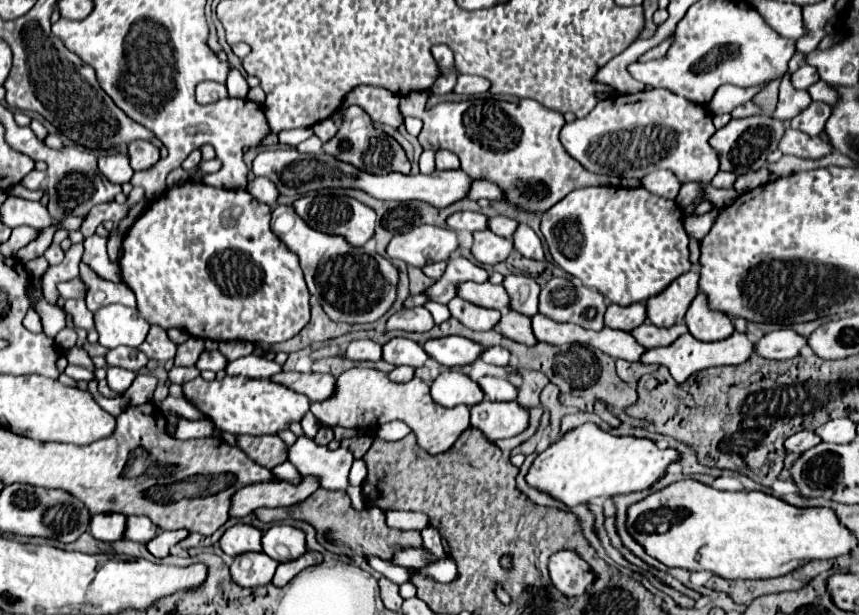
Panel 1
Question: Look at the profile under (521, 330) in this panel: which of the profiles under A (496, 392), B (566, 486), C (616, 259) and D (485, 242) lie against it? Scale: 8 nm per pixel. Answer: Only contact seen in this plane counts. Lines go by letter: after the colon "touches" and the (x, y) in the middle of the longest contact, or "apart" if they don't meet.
A: apart
B: apart
C: apart
D: apart

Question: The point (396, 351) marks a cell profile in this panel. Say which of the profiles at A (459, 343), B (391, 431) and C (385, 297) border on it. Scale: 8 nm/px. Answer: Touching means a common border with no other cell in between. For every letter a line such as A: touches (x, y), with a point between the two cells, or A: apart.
A: touches (424, 351)
B: apart
C: apart

